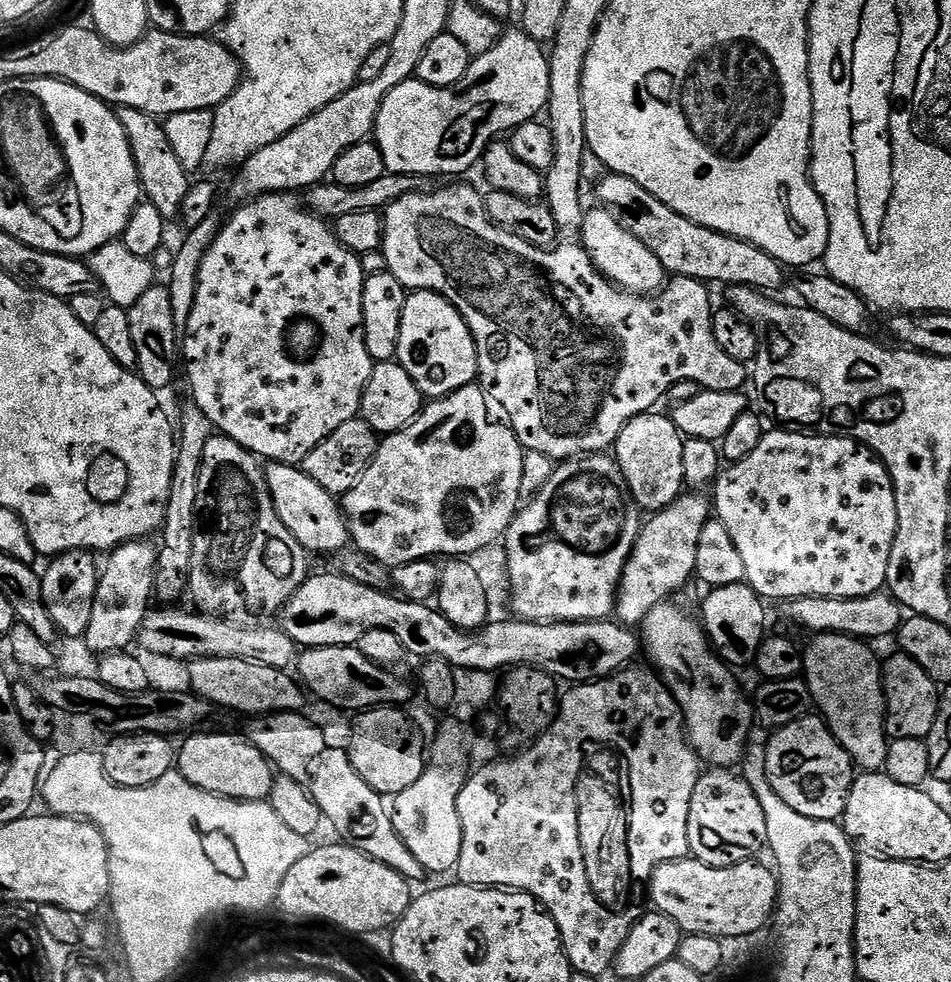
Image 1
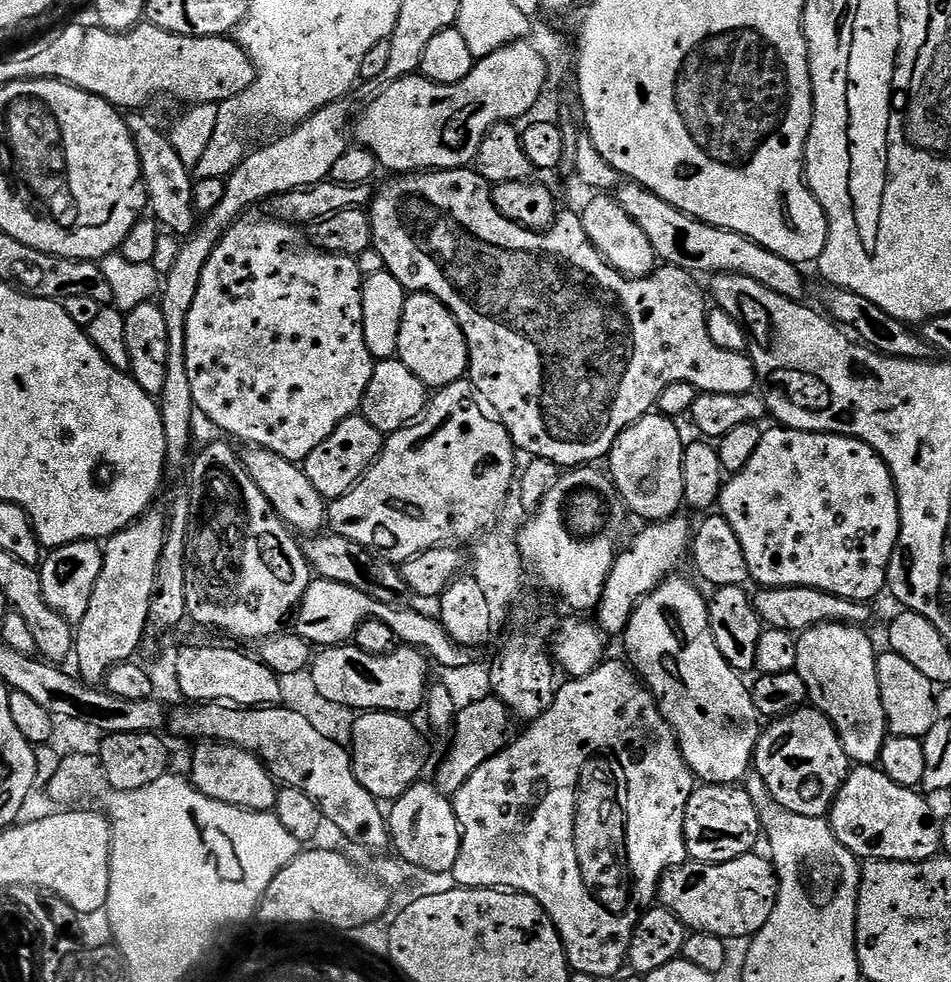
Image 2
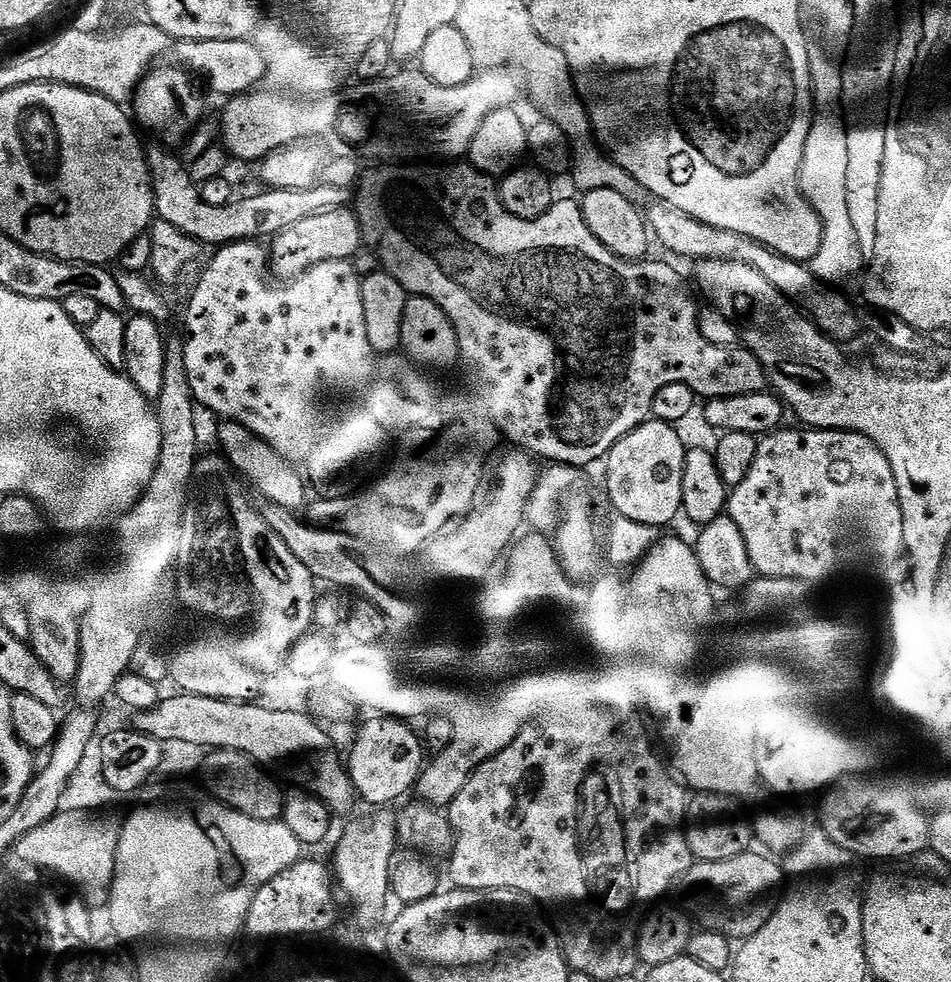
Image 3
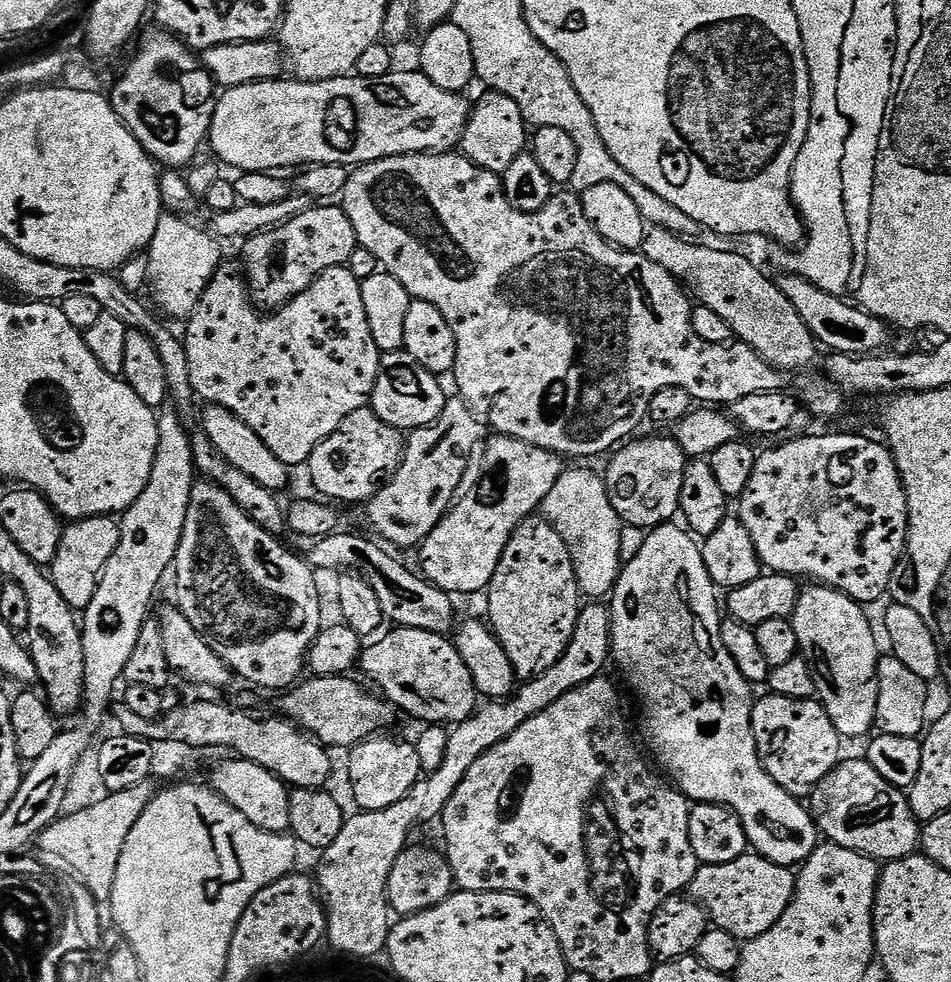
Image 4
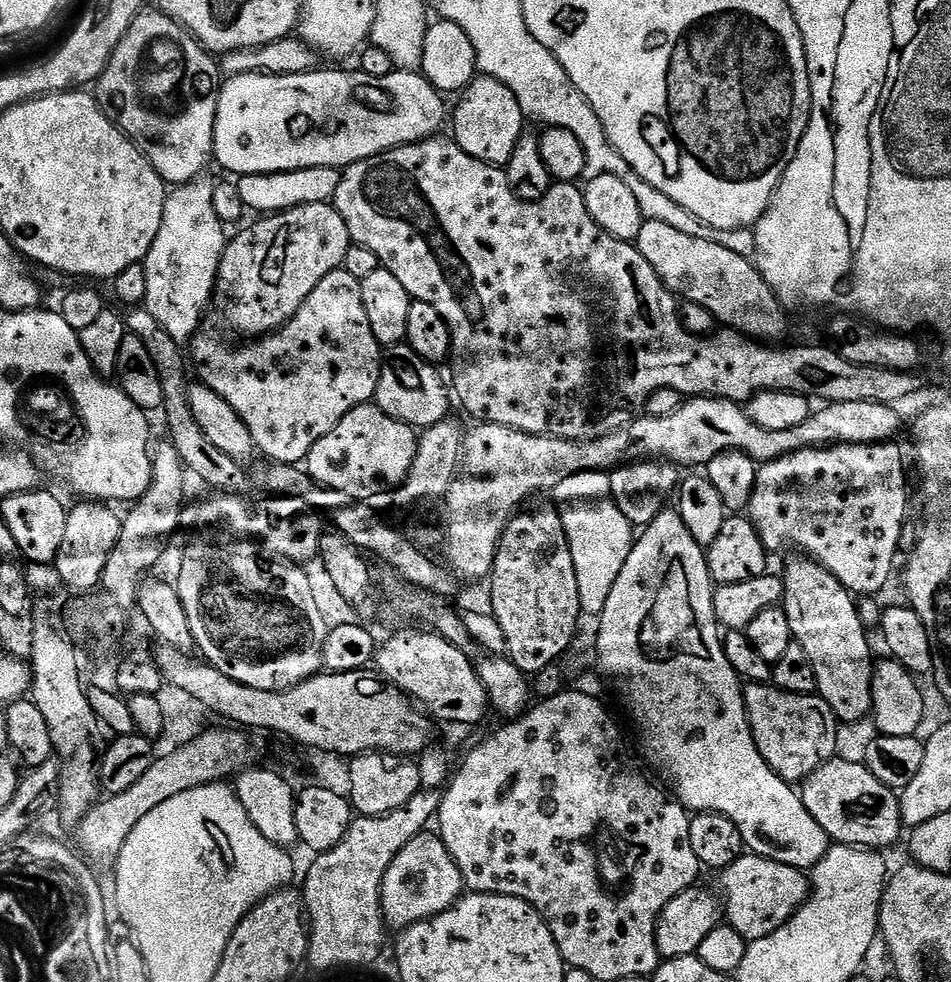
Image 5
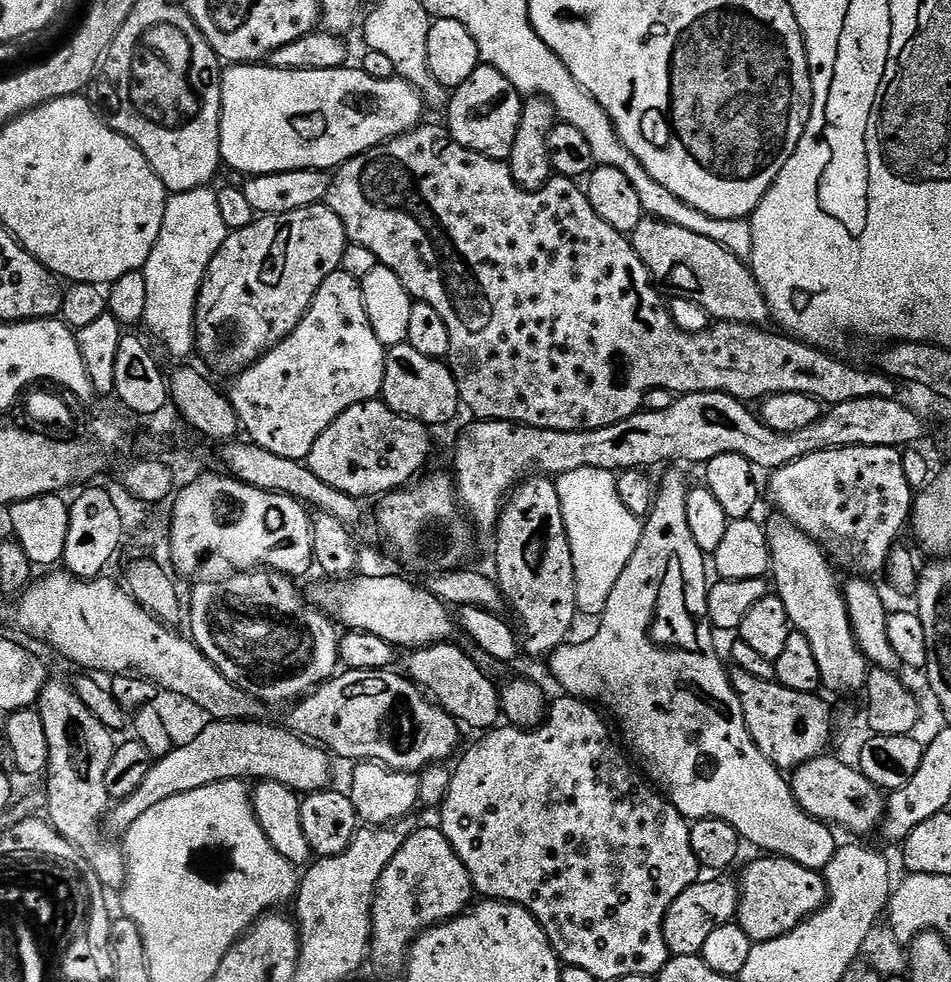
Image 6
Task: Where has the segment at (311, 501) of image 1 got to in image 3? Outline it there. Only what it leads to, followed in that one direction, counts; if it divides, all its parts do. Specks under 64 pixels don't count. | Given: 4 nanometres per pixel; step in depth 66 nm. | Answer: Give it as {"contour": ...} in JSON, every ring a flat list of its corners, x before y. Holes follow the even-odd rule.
{"contour":[[224,422,219,426,221,427,220,444,224,447,222,449,224,459,233,469,237,468,235,471,251,485,254,492,254,487,256,487,255,495,257,497,260,495,260,498,274,502,278,506,286,506,291,512,299,513,306,504,306,499,304,500,306,480,301,469,299,472,296,469,299,467,293,461,282,458,282,454,278,454,278,450,274,450,274,446,270,446,265,440,258,438,250,430,246,430,246,426,231,422]]}

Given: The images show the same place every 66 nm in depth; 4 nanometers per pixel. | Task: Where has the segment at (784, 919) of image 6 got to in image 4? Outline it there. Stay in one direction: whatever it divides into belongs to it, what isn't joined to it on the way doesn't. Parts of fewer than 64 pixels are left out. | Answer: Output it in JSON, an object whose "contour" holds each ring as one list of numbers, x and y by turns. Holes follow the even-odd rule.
{"contour":[[745,854,734,862,706,864,697,867,686,892,708,914,715,927,747,942,766,934,786,914,786,906,794,898,796,872,770,862,764,856]]}

